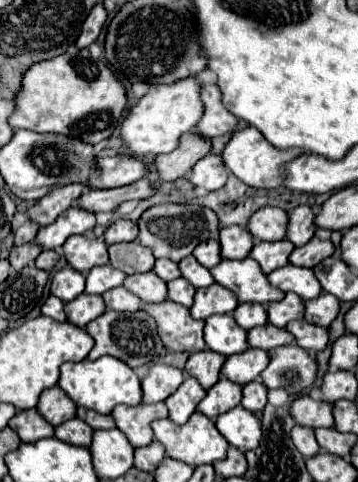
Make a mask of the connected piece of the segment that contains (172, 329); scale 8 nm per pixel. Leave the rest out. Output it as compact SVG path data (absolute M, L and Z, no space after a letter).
M166 299L162 303L144 305L144 311L150 313L158 323L158 333L170 351L202 351L206 349L202 329L204 321L190 317L190 309Z

